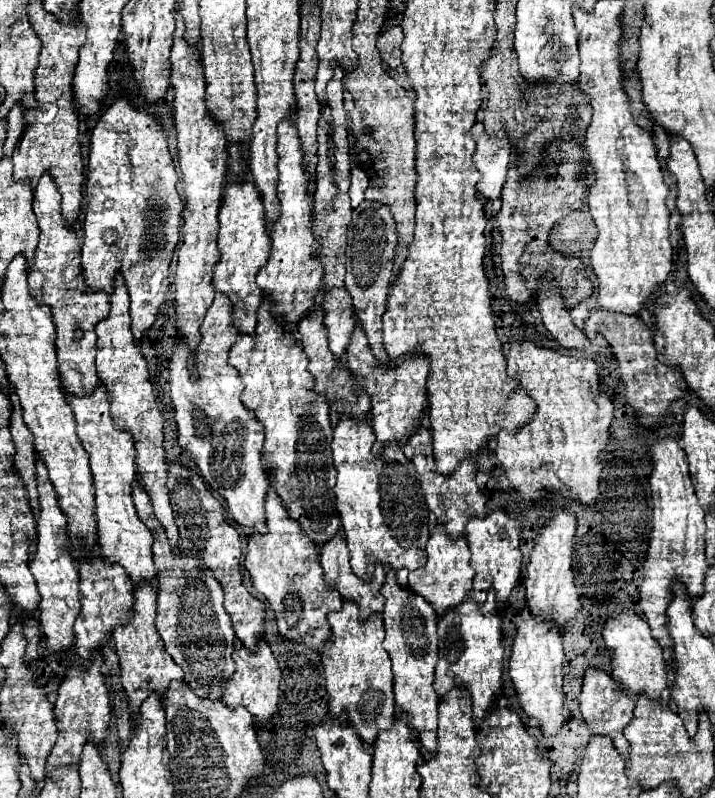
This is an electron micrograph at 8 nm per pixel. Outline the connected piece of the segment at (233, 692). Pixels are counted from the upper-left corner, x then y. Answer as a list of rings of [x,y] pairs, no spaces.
[[[237,641],[235,651],[233,651],[233,659],[235,659],[237,671],[225,685],[223,701],[229,709],[237,709],[239,705],[243,705],[249,713],[253,713],[255,725],[265,725],[273,717],[273,713],[277,711],[281,669],[279,669],[279,665],[265,641],[259,641],[255,653],[251,653],[249,649],[243,649],[243,645],[239,645],[239,641]]]

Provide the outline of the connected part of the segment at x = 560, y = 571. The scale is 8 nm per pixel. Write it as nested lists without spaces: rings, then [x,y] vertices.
[[[555,513],[551,523],[543,529],[539,529],[535,537],[535,549],[529,559],[527,567],[527,579],[525,579],[525,599],[527,607],[535,617],[541,617],[545,621],[553,621],[553,625],[563,631],[567,623],[571,623],[577,615],[577,611],[583,607],[581,597],[575,587],[573,577],[573,539],[575,539],[577,519],[573,513]]]

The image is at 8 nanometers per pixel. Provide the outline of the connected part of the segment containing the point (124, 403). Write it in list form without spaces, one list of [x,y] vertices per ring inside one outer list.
[[[109,315],[105,321],[101,321],[97,325],[95,331],[97,331],[97,377],[107,387],[107,391],[111,395],[109,405],[111,405],[111,417],[113,417],[115,429],[129,431],[133,435],[133,445],[135,445],[135,451],[137,451],[135,463],[137,463],[139,483],[147,491],[147,495],[151,497],[151,503],[153,503],[153,509],[155,509],[155,517],[163,525],[171,549],[177,551],[179,549],[179,531],[177,531],[177,525],[173,521],[173,511],[171,511],[171,505],[169,505],[169,491],[165,487],[165,483],[167,483],[167,463],[165,463],[165,449],[163,449],[163,417],[159,413],[155,397],[153,397],[153,385],[149,381],[147,361],[141,355],[141,347],[133,339],[129,315]]]

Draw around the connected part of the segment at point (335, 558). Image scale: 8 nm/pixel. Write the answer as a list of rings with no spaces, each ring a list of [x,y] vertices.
[[[339,533],[333,541],[325,543],[321,547],[321,567],[325,571],[325,581],[331,583],[331,589],[339,591],[339,595],[345,601],[357,603],[361,611],[361,621],[369,619],[375,613],[383,613],[383,595],[381,587],[385,581],[385,575],[381,571],[377,573],[377,579],[373,583],[363,583],[357,579],[357,575],[351,571],[349,565],[349,551],[345,549],[345,539]]]

